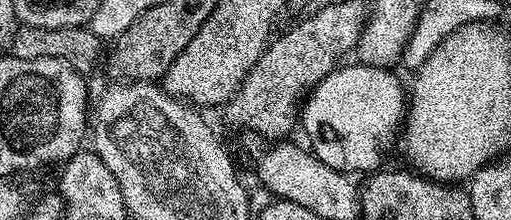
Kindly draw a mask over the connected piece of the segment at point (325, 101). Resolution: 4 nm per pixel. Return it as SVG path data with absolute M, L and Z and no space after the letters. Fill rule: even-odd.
M338 66L337 70L323 77L305 96L299 112L299 127L314 139L311 150L319 157L319 161L323 161L323 165L331 165L331 169L339 169L346 173L373 173L382 166L381 158L384 157L389 142L392 139L394 142L402 130L407 110L407 87L392 75L392 70L384 67L345 66Z

